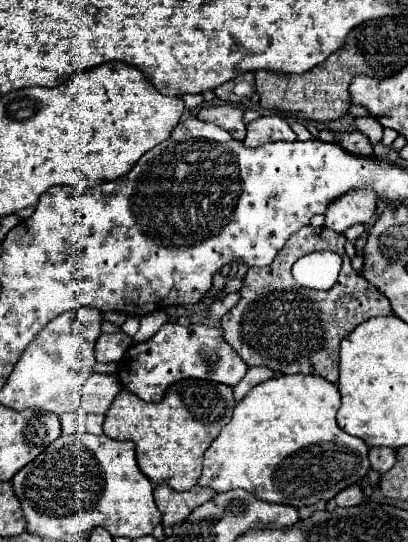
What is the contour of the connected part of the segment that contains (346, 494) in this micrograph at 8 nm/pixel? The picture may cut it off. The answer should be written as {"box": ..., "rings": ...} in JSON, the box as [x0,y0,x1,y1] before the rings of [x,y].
{"box":[326,484,363,512],"rings":[[[355,484],[355,486],[349,486],[347,490],[341,490],[335,498],[329,500],[326,505],[326,510],[332,512],[337,506],[357,506],[361,502],[363,502],[363,492]]]}

